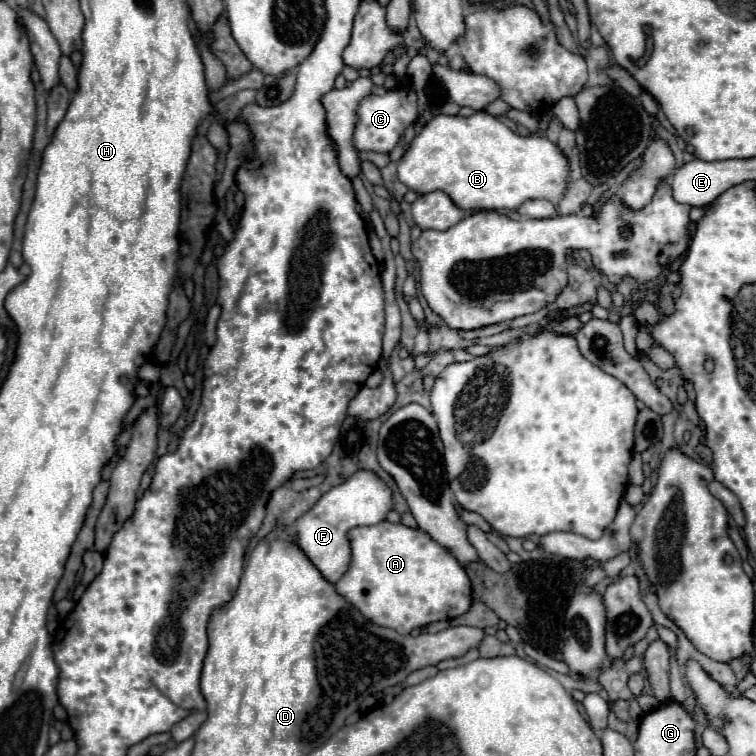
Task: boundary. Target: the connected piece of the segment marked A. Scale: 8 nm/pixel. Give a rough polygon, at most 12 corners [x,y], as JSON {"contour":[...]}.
{"contour":[[352,528],[336,592],[406,636],[470,610],[458,560],[422,530]]}

